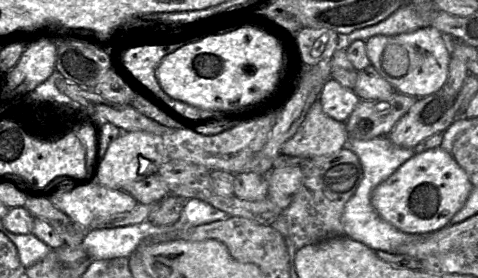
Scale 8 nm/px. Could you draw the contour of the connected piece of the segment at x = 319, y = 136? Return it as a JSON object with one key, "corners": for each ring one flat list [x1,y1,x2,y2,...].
{"corners":[[316,100,295,134,281,146,281,154,310,159,332,154,348,143,345,122,336,121,324,113]]}

